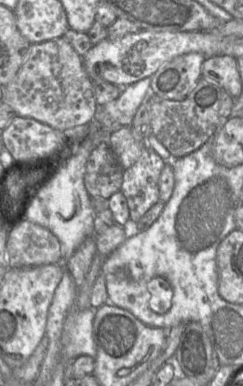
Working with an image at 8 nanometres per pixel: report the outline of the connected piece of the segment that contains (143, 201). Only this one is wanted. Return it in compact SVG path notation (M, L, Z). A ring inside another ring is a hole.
M144 146L139 159L123 171L120 191L125 196L131 221L138 222L158 201L159 178L166 161L151 147Z

